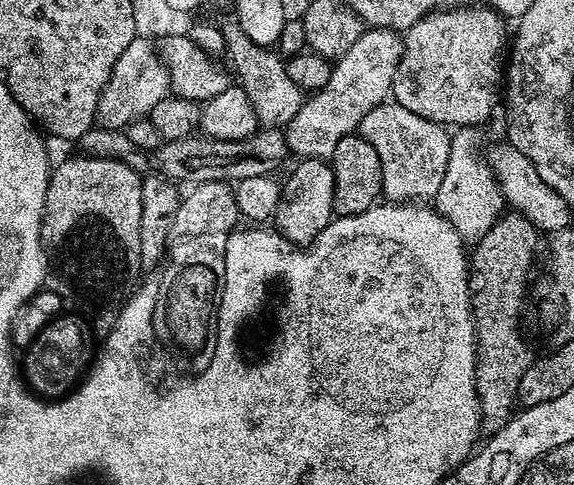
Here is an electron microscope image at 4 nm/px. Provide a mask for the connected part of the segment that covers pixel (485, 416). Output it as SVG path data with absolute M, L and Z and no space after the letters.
M510 210L499 216L498 221L484 234L472 250L472 277L470 290L474 309L474 344L478 347L476 358L476 394L478 395L478 415L483 433L499 432L511 416L515 415L518 404L520 378L528 370L532 359L530 344L522 333L522 299L528 295L528 281L531 279L530 263L534 260L534 251L538 248L540 233L528 218L519 212Z

